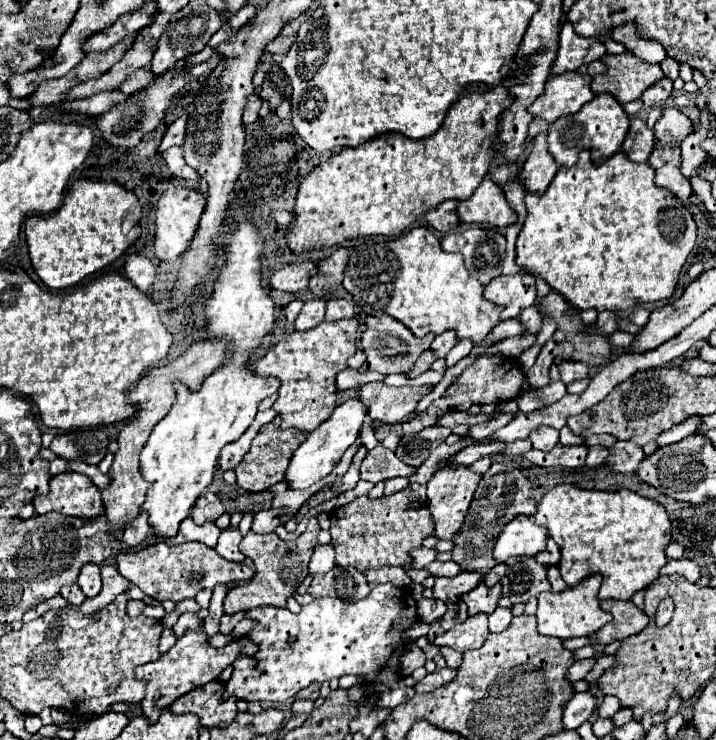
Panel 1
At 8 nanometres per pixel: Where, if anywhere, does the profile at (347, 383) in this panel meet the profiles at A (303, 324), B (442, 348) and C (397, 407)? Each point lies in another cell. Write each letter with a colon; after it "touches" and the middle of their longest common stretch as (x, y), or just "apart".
A: apart
B: apart
C: touches (368, 382)

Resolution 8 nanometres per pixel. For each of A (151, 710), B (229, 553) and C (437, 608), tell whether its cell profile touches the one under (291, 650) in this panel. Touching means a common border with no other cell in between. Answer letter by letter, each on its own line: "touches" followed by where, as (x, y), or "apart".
A: touches (246, 655)
B: apart
C: touches (416, 612)

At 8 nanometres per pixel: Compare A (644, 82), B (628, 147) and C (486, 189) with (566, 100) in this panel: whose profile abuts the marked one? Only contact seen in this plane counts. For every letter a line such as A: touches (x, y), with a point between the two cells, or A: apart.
A: touches (591, 88)
B: apart
C: apart

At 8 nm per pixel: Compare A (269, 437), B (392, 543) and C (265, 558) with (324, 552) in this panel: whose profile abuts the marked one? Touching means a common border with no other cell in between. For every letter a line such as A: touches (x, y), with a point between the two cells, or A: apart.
A: apart
B: touches (334, 552)
C: touches (311, 558)

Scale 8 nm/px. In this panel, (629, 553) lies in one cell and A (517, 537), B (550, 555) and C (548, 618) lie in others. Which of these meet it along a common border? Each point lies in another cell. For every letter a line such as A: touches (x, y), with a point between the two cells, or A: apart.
A: touches (540, 526)
B: touches (558, 548)
C: touches (586, 578)

